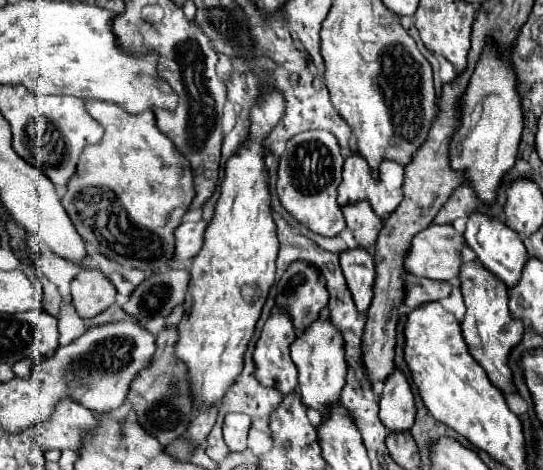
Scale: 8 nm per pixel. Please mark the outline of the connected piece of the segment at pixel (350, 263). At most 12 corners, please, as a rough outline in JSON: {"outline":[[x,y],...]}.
{"outline":[[341,252],[341,270],[359,312],[373,298],[373,254]]}

